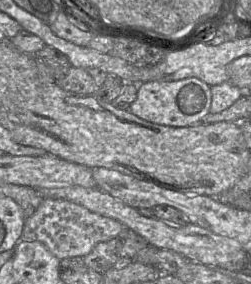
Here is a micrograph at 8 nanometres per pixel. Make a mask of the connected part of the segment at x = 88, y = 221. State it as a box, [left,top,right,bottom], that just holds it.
[21,198,124,260]

